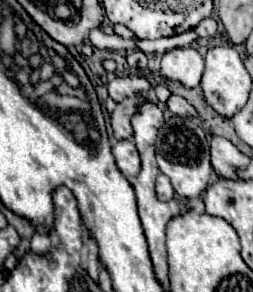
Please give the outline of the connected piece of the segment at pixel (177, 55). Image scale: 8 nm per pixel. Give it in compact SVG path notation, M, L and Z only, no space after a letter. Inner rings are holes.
M193 46L173 48L163 54L161 76L167 80L177 80L185 88L197 88L203 76L205 60Z

